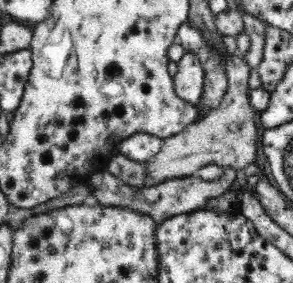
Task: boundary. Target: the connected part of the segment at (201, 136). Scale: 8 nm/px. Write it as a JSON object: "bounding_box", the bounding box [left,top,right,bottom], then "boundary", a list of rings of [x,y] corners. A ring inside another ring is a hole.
{"bounding_box":[148,52,257,182],"boundary":[[[238,52],[225,55],[225,75],[227,89],[221,98],[220,104],[212,109],[206,118],[194,122],[179,134],[163,140],[156,159],[148,163],[148,176],[162,182],[170,178],[191,176],[201,167],[216,163],[225,168],[244,168],[255,162],[257,127],[254,122],[256,111],[249,103],[248,80],[250,67]]]}

